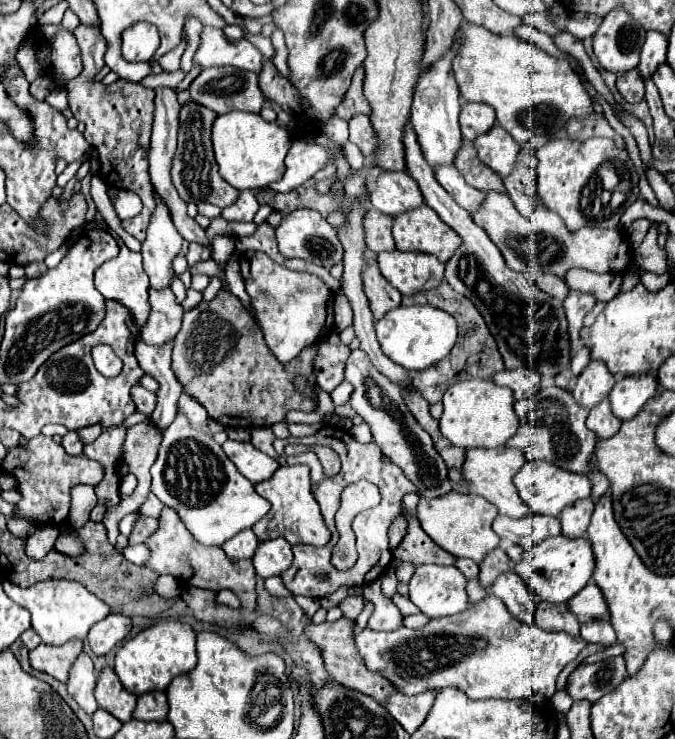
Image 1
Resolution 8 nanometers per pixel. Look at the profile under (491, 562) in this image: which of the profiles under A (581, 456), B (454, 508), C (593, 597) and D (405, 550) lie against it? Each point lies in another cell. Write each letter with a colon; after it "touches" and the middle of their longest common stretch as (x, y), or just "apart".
A: apart
B: touches (487, 552)
C: apart
D: apart

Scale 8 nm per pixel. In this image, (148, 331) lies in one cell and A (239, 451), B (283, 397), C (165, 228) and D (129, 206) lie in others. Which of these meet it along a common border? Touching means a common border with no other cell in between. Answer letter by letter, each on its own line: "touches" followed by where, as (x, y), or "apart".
A: apart
B: touches (181, 324)
C: touches (159, 288)
D: apart

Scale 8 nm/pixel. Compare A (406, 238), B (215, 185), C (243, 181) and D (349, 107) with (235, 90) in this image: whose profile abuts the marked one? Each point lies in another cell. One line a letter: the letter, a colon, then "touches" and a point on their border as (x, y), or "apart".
A: apart
B: touches (204, 105)
C: touches (239, 110)
D: apart

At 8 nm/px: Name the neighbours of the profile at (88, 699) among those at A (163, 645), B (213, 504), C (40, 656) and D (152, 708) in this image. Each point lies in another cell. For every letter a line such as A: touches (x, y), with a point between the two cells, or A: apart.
A: apart
B: apart
C: touches (72, 666)
D: apart

